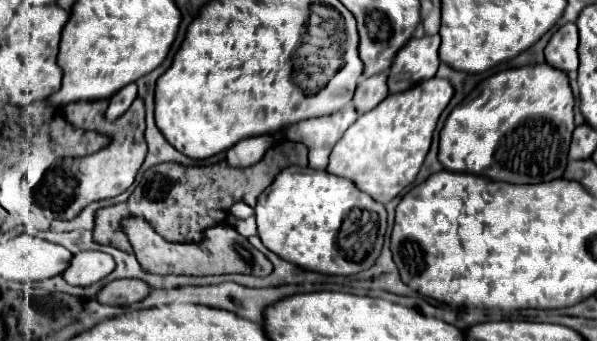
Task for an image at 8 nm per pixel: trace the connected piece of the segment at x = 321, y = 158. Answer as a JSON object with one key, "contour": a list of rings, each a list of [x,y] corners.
{"contour":[[[354,107],[340,109],[332,115],[306,119],[288,127],[286,139],[308,145],[308,161],[312,169],[326,169],[332,147],[340,141],[344,131],[358,119]]]}

